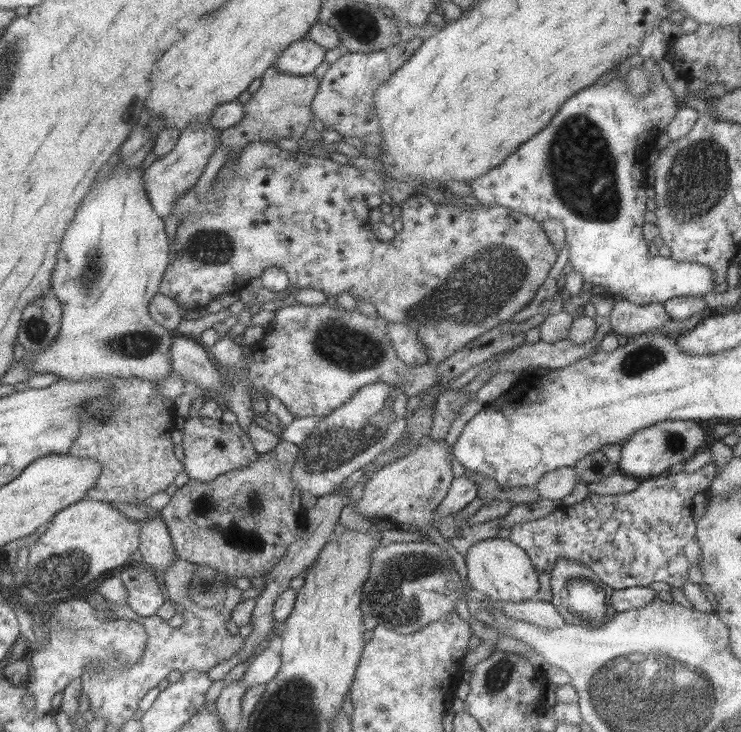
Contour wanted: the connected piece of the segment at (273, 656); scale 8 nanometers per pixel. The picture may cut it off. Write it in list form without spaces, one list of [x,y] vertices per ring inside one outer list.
[[[265,645],[261,653],[248,663],[248,668],[242,676],[242,682],[246,684],[247,689],[258,686],[258,684],[267,685],[276,677],[281,665],[280,654],[268,649]]]

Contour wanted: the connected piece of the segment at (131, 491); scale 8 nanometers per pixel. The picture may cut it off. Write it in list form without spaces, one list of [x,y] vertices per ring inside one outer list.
[[[109,377],[108,380],[113,384],[109,394],[97,396],[77,410],[81,431],[68,454],[92,458],[102,465],[101,475],[87,492],[87,498],[145,504],[146,498],[164,492],[178,472],[184,470],[184,463],[174,454],[171,439],[171,433],[177,429],[173,423],[174,402],[163,398],[150,380],[138,377]]]

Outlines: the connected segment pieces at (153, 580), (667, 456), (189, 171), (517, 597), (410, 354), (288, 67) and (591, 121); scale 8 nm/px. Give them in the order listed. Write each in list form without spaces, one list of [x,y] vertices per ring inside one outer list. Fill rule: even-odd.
[[[144,562],[133,564],[122,568],[119,577],[126,587],[127,605],[136,614],[152,616],[164,604],[164,596],[153,567]]]
[[[665,420],[643,428],[633,434],[621,446],[621,459],[618,464],[626,475],[650,479],[661,474],[667,474],[671,466],[676,463],[686,463],[691,460],[702,446],[706,444],[708,430],[695,420]]]
[[[202,123],[188,124],[184,132],[179,134],[179,139],[175,147],[166,155],[158,157],[149,168],[144,170],[144,188],[146,188],[146,196],[154,208],[154,212],[160,218],[172,214],[172,208],[176,204],[176,200],[190,192],[202,173],[214,150],[217,148],[216,141],[219,129],[215,129],[212,125]]]
[[[498,536],[473,544],[465,554],[467,578],[477,594],[495,601],[522,602],[536,598],[539,573],[526,551],[510,539]]]
[[[388,323],[387,333],[400,360],[412,367],[429,364],[425,344],[407,324]]]
[[[304,38],[285,48],[274,65],[290,74],[309,75],[324,62],[326,51],[321,44]]]
[[[646,58],[643,69],[647,72],[651,89],[637,97],[620,76],[607,81],[604,76],[594,84],[574,94],[554,120],[538,132],[534,138],[521,144],[500,166],[488,174],[469,182],[473,188],[471,201],[484,206],[504,206],[520,212],[541,223],[544,220],[560,220],[564,223],[566,241],[570,248],[569,262],[573,270],[582,274],[583,280],[592,285],[606,286],[607,294],[618,294],[622,300],[638,305],[662,304],[677,296],[700,296],[713,291],[715,274],[709,266],[694,262],[678,262],[670,258],[652,257],[650,244],[644,238],[643,226],[646,203],[649,197],[645,188],[646,172],[650,167],[649,154],[661,133],[667,130],[677,110],[677,97],[664,79],[658,60]]]

